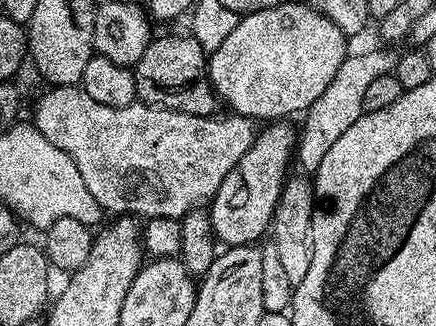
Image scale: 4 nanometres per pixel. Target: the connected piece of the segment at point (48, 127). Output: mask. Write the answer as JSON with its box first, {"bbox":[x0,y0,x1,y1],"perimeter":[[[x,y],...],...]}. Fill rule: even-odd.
{"bbox":[31,85,255,219],"perimeter":[[[59,85],[46,88],[46,90],[46,93],[37,101],[37,110],[34,111],[33,118],[31,118],[32,124],[44,137],[51,139],[51,143],[55,143],[55,147],[59,147],[59,151],[63,151],[69,156],[75,163],[75,167],[79,167],[79,175],[83,175],[83,183],[87,183],[87,191],[91,191],[95,203],[99,203],[101,210],[106,214],[113,213],[109,215],[136,215],[141,219],[150,217],[180,219],[184,217],[193,209],[204,206],[216,195],[219,191],[219,183],[223,183],[223,179],[227,179],[227,171],[231,171],[231,167],[235,167],[235,163],[239,163],[239,159],[243,159],[243,155],[247,155],[255,136],[254,122],[248,117],[236,115],[200,117],[144,103],[134,103],[127,107],[103,107],[103,103],[95,103],[95,99],[91,99],[91,95],[87,95],[84,89],[75,85]]]}

